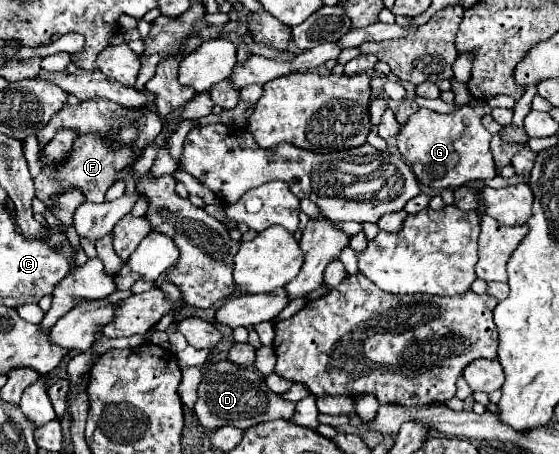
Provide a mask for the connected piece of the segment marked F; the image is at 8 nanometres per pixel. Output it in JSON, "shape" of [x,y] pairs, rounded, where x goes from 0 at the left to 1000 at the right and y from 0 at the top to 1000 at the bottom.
{"shape":[[[231,256],[216,260],[216,282],[209,286],[199,286],[188,295],[141,300],[134,313],[134,330],[127,330],[127,357],[113,366],[113,383],[98,383],[98,374],[73,374],[73,383],[63,392],[66,436],[84,449],[84,436],[91,436],[98,419],[106,419],[102,410],[141,410],[156,427],[159,445],[184,445],[191,414],[206,401],[206,379],[220,374],[220,366],[231,366],[231,357],[238,357],[234,326],[245,300],[249,300],[249,286]]]}

